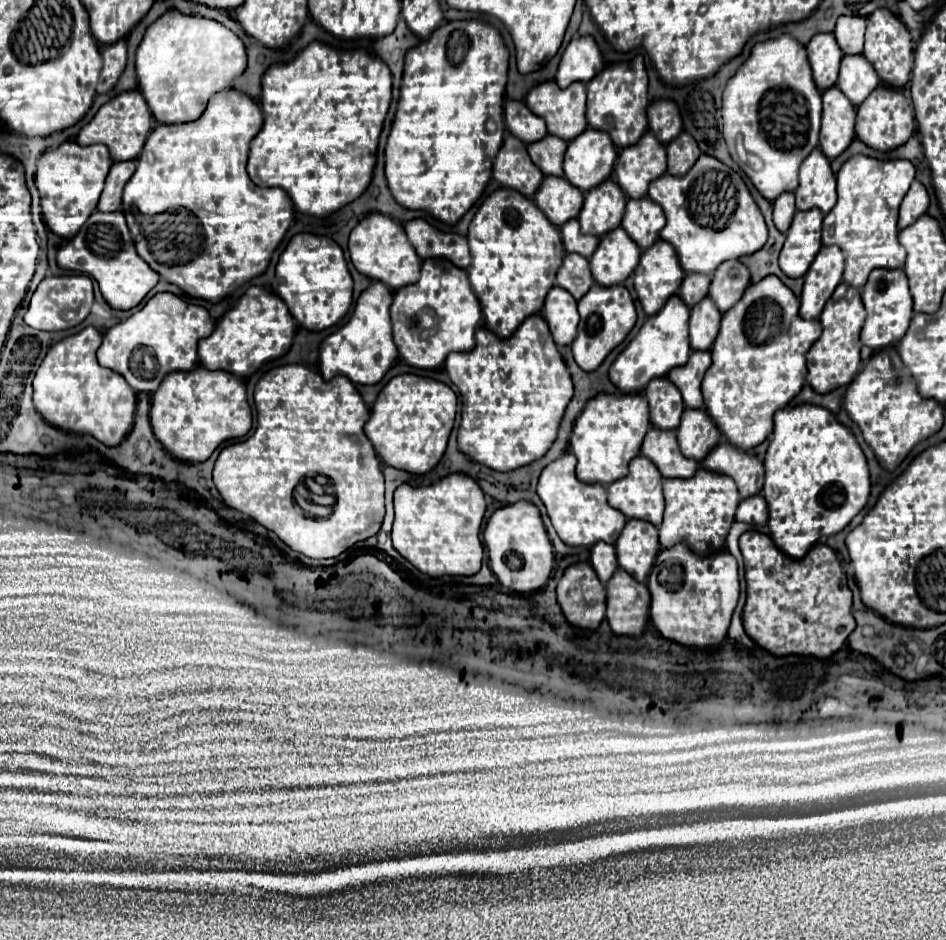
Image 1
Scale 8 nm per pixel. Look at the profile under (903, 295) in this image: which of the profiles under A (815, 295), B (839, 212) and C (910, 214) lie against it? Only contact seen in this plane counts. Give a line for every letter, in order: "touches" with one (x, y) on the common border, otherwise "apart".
A: apart
B: touches (879, 267)
C: apart

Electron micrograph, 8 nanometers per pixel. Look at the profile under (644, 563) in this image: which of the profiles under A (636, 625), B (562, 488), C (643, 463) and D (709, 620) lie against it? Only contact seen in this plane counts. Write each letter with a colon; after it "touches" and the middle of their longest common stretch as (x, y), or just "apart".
A: touches (629, 574)
B: touches (621, 531)
C: touches (645, 521)
D: touches (656, 557)

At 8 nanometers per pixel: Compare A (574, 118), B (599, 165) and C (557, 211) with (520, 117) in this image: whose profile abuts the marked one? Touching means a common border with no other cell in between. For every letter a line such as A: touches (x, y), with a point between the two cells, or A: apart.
A: touches (537, 115)
B: apart
C: apart

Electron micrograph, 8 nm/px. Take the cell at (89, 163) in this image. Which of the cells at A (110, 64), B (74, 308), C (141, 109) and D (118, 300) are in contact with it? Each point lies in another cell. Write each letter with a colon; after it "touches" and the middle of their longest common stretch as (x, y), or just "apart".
A: apart
B: apart
C: touches (99, 143)
D: touches (81, 226)

